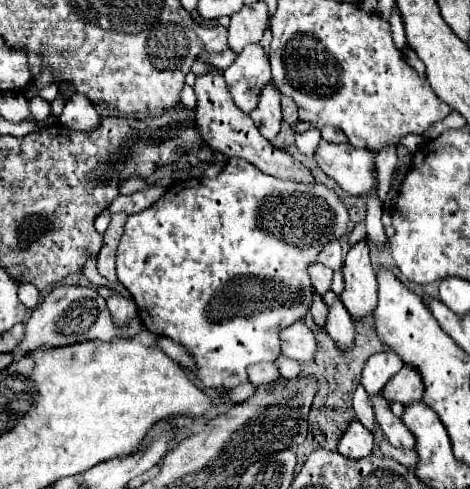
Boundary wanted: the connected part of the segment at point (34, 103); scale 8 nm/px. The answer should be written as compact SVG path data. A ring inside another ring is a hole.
M40 97L30 99L30 109L32 109L34 117L38 117L40 121L42 121L42 119L46 119L46 117L50 115L50 103L48 103L48 101L44 101L44 99L40 99Z

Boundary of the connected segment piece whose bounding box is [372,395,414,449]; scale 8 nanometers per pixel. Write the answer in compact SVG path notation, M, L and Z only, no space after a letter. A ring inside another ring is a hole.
M374 395L372 403L374 403L376 421L378 421L380 429L384 431L386 439L388 439L394 447L412 449L412 447L414 447L414 437L410 435L408 427L390 411L390 407L386 405L386 399L384 399L382 395Z

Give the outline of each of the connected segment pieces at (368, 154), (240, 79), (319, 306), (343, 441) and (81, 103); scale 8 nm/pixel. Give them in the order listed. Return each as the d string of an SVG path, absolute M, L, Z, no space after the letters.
M324 139L314 151L318 167L350 195L366 195L376 183L374 157L376 153L370 149L356 149L350 143L326 143Z
M246 45L236 61L224 71L234 105L246 115L258 105L258 95L266 81L272 79L270 63L260 45Z
M316 293L314 295L314 305L312 305L312 317L314 317L314 321L318 323L318 325L324 325L326 323L326 313L328 313L328 307L324 305L324 301L320 299L320 295Z
M352 421L338 441L338 453L350 459L368 457L372 449L374 449L374 437L360 421Z
M78 93L72 95L72 99L64 107L64 113L60 115L60 123L74 131L92 131L94 127L98 127L100 119L102 117L94 109L94 105Z

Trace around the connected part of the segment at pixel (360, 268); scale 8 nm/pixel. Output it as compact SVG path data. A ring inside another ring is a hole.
M366 241L356 243L348 251L342 267L344 291L340 293L340 301L350 311L350 317L354 321L370 315L376 307L378 283L376 283L376 275L372 271L368 253L370 251Z

